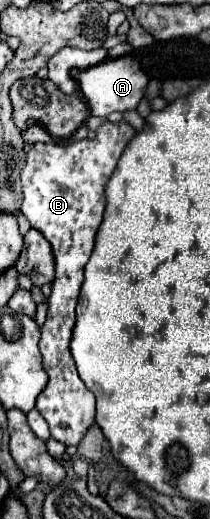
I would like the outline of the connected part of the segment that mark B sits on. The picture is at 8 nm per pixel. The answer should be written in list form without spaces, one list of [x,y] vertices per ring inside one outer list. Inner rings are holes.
[[[119,121],[119,123],[103,123],[95,131],[95,139],[81,139],[81,141],[73,141],[69,145],[35,143],[33,149],[29,151],[25,171],[21,173],[21,185],[23,185],[21,213],[31,221],[33,229],[37,229],[45,235],[45,239],[51,243],[53,257],[55,257],[55,281],[53,281],[51,297],[47,301],[49,303],[47,321],[41,327],[43,337],[39,341],[39,351],[43,355],[43,367],[49,375],[49,383],[39,393],[35,409],[47,421],[47,425],[51,429],[51,437],[61,441],[63,445],[77,445],[85,437],[87,429],[95,423],[95,395],[85,387],[85,383],[81,381],[81,377],[75,369],[75,363],[73,363],[73,357],[69,351],[69,341],[71,341],[71,333],[75,327],[75,305],[79,299],[81,283],[83,283],[83,269],[91,257],[91,251],[95,245],[95,233],[97,233],[101,219],[103,219],[105,183],[109,181],[123,149],[127,147],[127,143],[133,135],[135,135],[135,129],[129,123]]]

